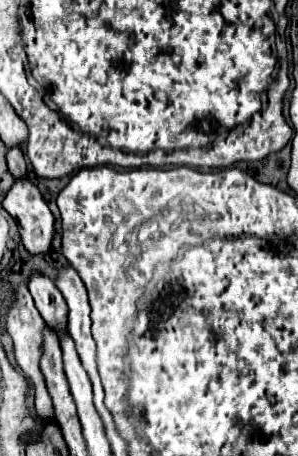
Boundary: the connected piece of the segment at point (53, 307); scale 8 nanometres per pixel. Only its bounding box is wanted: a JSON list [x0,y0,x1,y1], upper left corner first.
[29,274,67,334]

